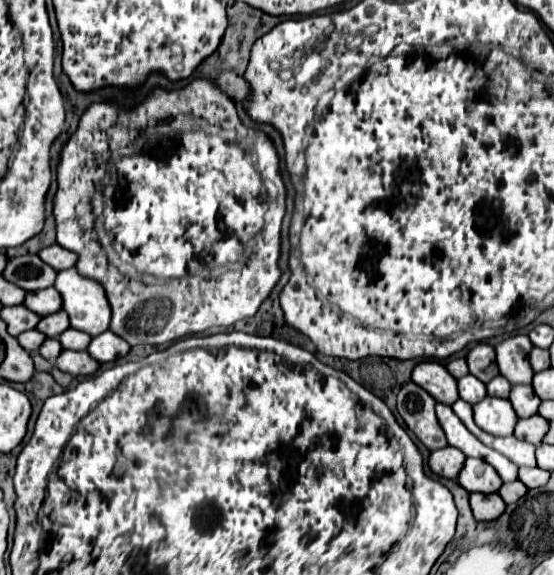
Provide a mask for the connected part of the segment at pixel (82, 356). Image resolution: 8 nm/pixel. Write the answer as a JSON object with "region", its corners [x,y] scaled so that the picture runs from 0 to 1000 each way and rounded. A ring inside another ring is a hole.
{"region":[[[116,610],[105,624],[101,624],[101,638],[108,645],[119,645],[134,656],[141,652],[170,652],[181,638],[181,631],[173,631],[166,621],[159,621],[155,610]]]}

